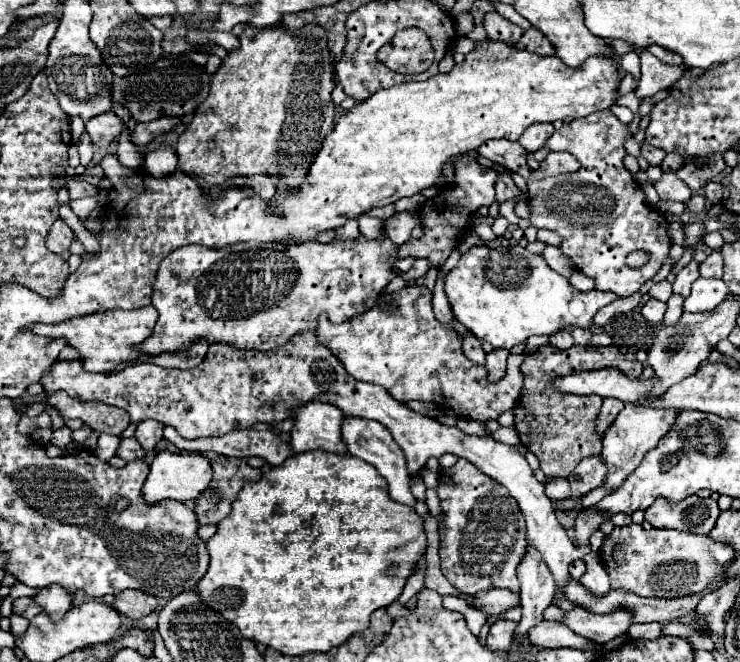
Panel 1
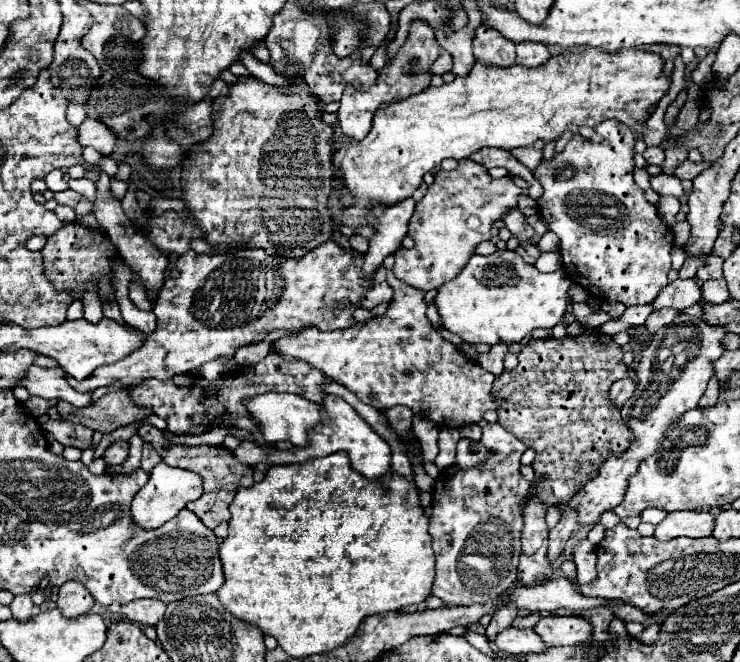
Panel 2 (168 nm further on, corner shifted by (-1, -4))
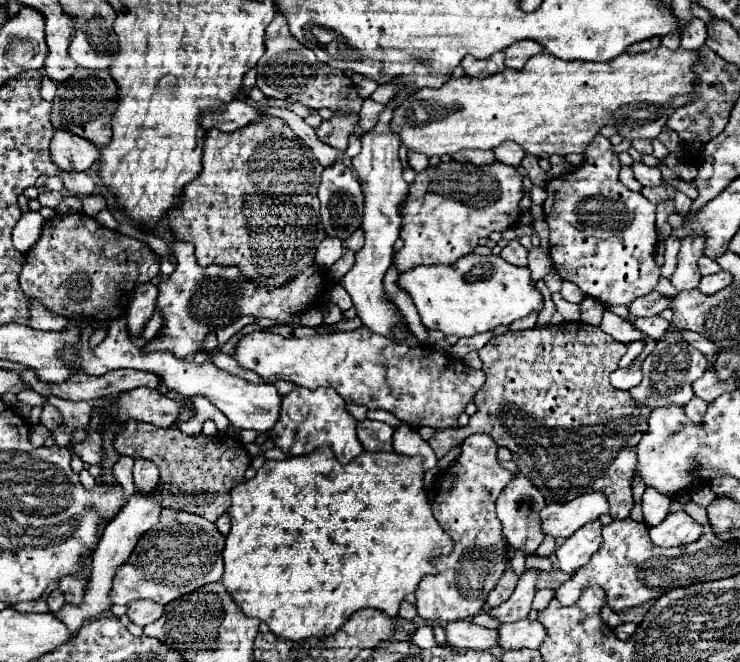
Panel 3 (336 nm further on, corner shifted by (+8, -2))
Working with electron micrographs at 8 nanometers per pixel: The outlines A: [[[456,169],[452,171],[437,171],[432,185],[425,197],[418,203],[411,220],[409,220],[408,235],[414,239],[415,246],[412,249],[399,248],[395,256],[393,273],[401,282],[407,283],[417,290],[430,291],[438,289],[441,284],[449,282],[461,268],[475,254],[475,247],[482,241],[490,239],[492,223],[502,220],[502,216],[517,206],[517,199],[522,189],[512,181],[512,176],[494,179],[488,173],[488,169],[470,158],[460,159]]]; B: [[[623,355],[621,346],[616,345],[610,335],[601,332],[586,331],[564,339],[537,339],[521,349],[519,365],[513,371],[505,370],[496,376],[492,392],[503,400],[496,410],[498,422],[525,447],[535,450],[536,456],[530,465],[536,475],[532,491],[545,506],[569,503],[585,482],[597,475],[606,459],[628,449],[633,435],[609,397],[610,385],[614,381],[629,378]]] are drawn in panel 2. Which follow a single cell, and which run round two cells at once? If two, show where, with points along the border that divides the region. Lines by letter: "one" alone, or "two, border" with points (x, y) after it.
A: one
B: one

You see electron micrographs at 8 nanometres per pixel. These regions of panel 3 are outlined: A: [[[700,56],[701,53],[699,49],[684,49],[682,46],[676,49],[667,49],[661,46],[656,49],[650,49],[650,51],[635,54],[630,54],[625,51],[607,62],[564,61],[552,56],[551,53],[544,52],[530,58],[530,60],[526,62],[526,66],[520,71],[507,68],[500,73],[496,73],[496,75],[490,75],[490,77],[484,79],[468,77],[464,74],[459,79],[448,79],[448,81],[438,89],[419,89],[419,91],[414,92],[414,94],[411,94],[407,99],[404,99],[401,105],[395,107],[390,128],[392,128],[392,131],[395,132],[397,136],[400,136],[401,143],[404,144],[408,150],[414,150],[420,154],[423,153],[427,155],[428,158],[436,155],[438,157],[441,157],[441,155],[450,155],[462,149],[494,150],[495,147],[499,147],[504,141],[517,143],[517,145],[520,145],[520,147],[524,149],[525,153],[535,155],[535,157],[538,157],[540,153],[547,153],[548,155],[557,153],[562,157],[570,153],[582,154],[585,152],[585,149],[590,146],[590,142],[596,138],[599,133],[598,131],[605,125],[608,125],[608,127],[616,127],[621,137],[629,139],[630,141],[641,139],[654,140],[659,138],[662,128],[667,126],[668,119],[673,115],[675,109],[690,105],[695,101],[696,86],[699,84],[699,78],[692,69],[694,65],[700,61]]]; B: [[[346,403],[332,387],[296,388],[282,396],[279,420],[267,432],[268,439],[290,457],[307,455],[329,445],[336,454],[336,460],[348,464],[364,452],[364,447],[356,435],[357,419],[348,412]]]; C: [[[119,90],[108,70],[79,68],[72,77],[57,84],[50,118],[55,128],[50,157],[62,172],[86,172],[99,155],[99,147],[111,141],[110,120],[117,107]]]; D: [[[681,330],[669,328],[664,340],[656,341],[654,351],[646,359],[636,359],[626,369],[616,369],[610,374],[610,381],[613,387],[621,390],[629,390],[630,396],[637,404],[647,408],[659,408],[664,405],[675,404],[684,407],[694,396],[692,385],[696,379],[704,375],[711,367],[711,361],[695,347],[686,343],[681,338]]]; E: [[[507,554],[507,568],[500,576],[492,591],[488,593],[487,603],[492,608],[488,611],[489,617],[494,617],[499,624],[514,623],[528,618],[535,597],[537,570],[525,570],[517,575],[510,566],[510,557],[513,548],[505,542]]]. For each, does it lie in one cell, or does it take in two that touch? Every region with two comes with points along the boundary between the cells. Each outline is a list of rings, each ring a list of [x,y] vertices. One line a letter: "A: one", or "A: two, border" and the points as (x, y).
A: one
B: one
C: two, border (55, 130), (63, 128), (77, 136), (86, 138), (98, 147)
D: two, border (643, 361), (640, 370), (642, 373), (641, 381), (629, 390)
E: two, border (520, 575), (511, 594), (492, 608)

